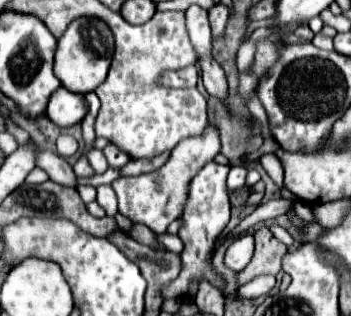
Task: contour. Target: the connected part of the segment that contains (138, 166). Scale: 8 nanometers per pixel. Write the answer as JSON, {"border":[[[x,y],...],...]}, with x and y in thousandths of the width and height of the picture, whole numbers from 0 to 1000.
{"border":[[[473,478],[439,503],[376,503],[342,535],[342,554],[376,554],[382,560],[382,554],[405,554],[405,547],[433,547],[433,541],[456,535],[479,497],[484,497],[484,484]]]}

